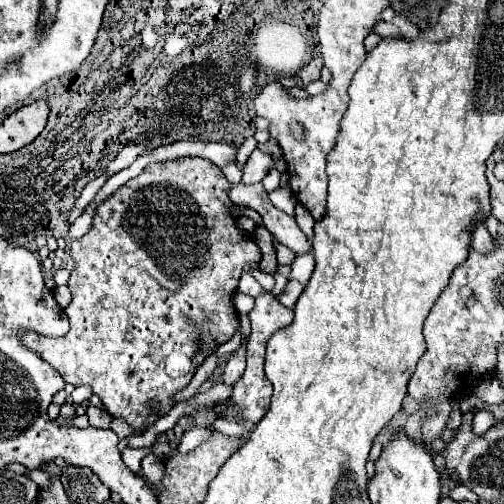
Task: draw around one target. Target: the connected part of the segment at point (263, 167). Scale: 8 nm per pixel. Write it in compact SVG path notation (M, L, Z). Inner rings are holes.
M255 149L243 167L243 183L259 183L271 171L271 167L273 159L267 153Z

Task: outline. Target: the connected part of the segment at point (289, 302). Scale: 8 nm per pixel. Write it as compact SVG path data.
M289 281L287 287L285 287L285 291L281 291L281 295L279 295L279 301L285 307L293 307L297 303L297 299L299 299L301 293L303 293L303 285L299 281Z

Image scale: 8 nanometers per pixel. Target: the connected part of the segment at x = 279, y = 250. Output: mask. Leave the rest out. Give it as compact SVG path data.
M274 240L274 247L276 250L276 257L279 265L291 265L294 258L295 253L291 251L286 246L280 244L278 241Z

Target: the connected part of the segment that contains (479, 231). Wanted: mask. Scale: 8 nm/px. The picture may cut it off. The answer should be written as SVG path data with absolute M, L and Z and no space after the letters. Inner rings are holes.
M479 225L479 227L473 231L471 247L473 247L475 251L481 251L481 255L485 255L485 251L493 251L493 239L491 239L489 231L485 229L485 225Z

